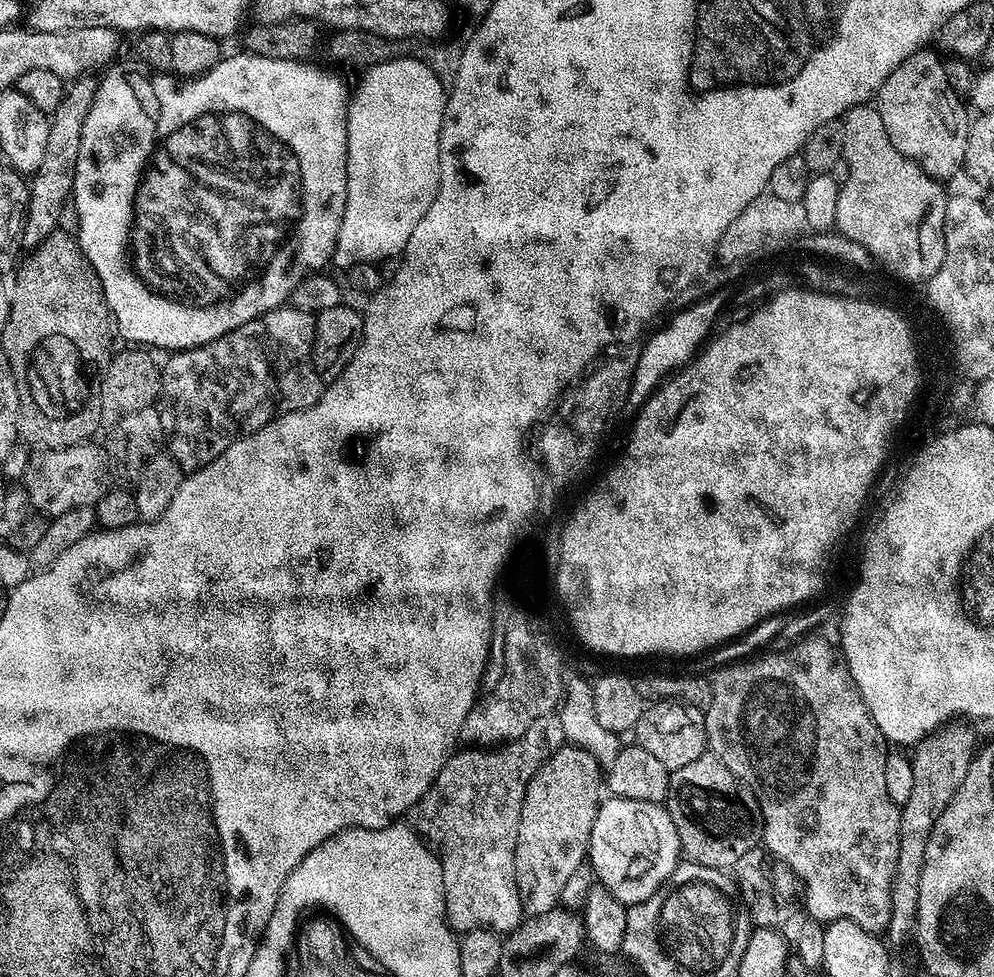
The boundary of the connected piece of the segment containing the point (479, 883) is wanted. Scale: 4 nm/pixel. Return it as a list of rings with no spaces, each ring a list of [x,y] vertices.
[[[549,714],[534,718],[534,722],[530,722],[526,734],[522,734],[516,740],[507,741],[499,746],[464,746],[468,747],[464,749],[461,747],[459,750],[453,751],[452,755],[448,757],[448,760],[442,766],[442,770],[436,775],[434,782],[426,790],[424,797],[412,808],[410,813],[410,819],[412,819],[410,821],[411,827],[438,853],[440,877],[444,883],[444,889],[450,892],[450,908],[452,908],[452,914],[460,914],[466,920],[482,920],[482,918],[486,918],[486,922],[490,922],[501,934],[509,934],[514,931],[519,927],[521,921],[525,919],[524,908],[520,905],[520,895],[518,894],[518,886],[516,885],[516,871],[514,870],[514,850],[518,842],[518,822],[520,821],[522,802],[524,801],[526,786],[530,782],[530,778],[559,748],[563,748],[565,743],[566,739],[559,715]]]

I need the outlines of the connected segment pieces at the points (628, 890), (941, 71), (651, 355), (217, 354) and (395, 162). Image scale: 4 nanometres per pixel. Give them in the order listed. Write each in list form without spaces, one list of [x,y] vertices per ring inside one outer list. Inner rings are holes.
[[[612,796],[601,803],[594,818],[594,830],[590,834],[587,859],[590,861],[595,879],[608,887],[610,894],[619,904],[629,906],[641,903],[665,887],[663,884],[671,878],[676,863],[682,860],[678,830],[664,804]]]
[[[928,51],[910,54],[910,58],[906,58],[906,62],[902,62],[902,66],[898,66],[898,70],[886,78],[875,97],[874,107],[882,114],[882,126],[886,126],[886,134],[890,134],[890,142],[894,142],[898,151],[916,163],[927,176],[948,182],[956,171],[959,173],[964,167],[970,115],[968,116],[966,104],[964,109],[964,104],[960,101],[963,100],[961,93],[955,92],[947,81],[942,56]]]
[[[722,296],[712,298],[710,302],[701,300],[700,303],[687,305],[688,308],[680,311],[670,324],[660,329],[649,341],[648,339],[641,347],[640,355],[635,359],[634,374],[632,382],[629,381],[627,389],[626,404],[638,410],[643,407],[659,384],[674,371],[686,364],[686,356],[692,350],[692,346],[701,345],[711,333],[711,326],[715,325],[722,309],[720,303]]]
[[[281,306],[270,310],[266,314],[262,314],[258,318],[254,318],[250,322],[246,322],[242,326],[238,326],[238,330],[230,330],[230,334],[226,334],[214,342],[203,344],[197,348],[173,351],[169,355],[172,357],[166,362],[163,361],[160,374],[160,398],[158,407],[160,409],[160,417],[162,418],[162,426],[164,427],[167,455],[171,456],[174,463],[179,466],[181,472],[187,474],[189,472],[196,472],[200,468],[205,468],[206,465],[214,462],[214,458],[222,455],[241,436],[248,436],[251,432],[262,430],[262,426],[266,426],[271,420],[276,419],[277,416],[283,413],[301,412],[318,403],[326,384],[325,381],[320,379],[319,374],[316,373],[316,367],[312,361],[312,347],[314,346],[315,333],[316,317],[313,313],[303,312],[291,306]]]
[[[387,60],[371,65],[363,73],[356,93],[348,101],[346,122],[346,210],[338,230],[338,242],[331,258],[333,265],[347,270],[356,264],[379,265],[381,260],[400,256],[410,234],[430,202],[438,194],[440,185],[440,131],[444,121],[446,89],[442,82],[421,60]]]

